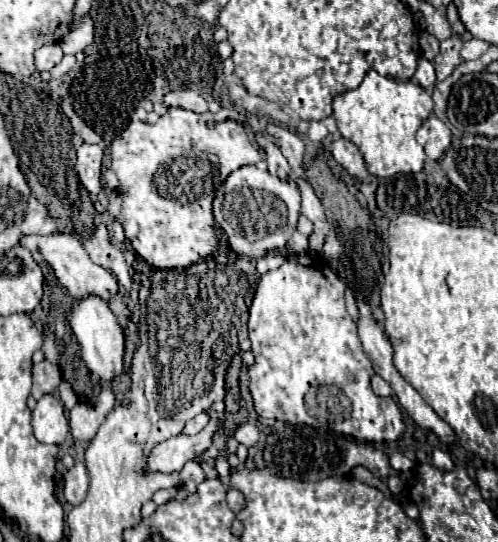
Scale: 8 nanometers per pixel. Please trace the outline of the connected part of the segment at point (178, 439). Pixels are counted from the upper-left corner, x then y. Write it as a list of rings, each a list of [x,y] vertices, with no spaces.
[[[212,417],[208,421],[208,425],[196,433],[196,435],[186,435],[186,433],[180,433],[176,437],[170,437],[162,443],[158,443],[150,457],[148,457],[148,463],[146,467],[150,471],[160,471],[160,473],[174,473],[174,471],[180,471],[184,467],[186,461],[194,459],[196,455],[204,453],[212,441],[214,441],[214,435],[222,429],[220,421],[216,417]]]

